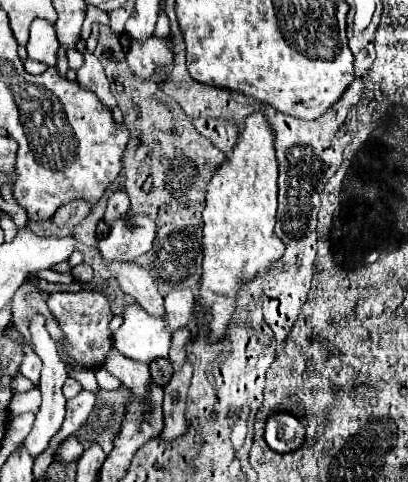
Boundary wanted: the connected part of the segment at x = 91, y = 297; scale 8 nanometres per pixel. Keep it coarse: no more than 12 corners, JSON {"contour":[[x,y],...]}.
{"contour":[[53,292],[65,360],[97,370],[113,346],[101,292]]}

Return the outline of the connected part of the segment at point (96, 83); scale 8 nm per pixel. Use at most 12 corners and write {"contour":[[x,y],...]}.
{"contour":[[83,52],[79,84],[105,106],[117,106],[105,70],[93,52]]}

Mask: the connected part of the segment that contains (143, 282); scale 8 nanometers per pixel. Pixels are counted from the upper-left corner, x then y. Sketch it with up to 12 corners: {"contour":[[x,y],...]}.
{"contour":[[133,262],[107,264],[121,290],[165,318],[151,274]]}

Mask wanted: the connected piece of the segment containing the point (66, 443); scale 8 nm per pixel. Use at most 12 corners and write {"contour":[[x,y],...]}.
{"contour":[[69,436],[59,444],[57,462],[73,462],[83,454],[83,444]]}

